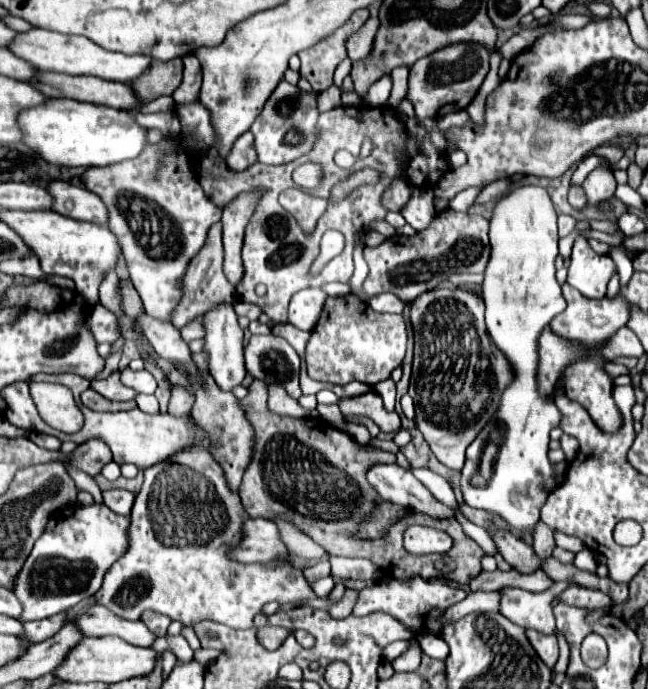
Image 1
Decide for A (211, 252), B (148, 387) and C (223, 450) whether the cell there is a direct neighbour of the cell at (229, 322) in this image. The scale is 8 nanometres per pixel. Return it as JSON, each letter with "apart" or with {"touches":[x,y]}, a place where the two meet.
{"A":{"touches":[215,305]},"B":"apart","C":{"touches":[218,386]}}

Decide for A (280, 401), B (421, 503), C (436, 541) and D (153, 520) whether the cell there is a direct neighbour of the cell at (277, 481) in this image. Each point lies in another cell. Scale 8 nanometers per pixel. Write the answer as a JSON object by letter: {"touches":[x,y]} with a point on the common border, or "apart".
{"A":{"touches":[282,413]},"B":{"touches":[370,483]},"C":{"touches":[433,552]},"D":{"touches":[242,502]}}

